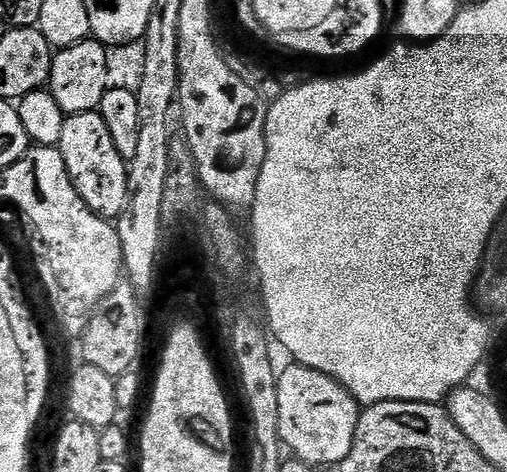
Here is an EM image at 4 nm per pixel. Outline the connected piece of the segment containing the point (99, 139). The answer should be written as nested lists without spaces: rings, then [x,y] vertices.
[[[91,110],[68,115],[63,124],[59,149],[81,199],[100,218],[120,219],[129,205],[129,167],[127,160],[119,156],[119,148],[115,148],[115,140],[111,140],[111,132],[107,132],[103,116]]]

